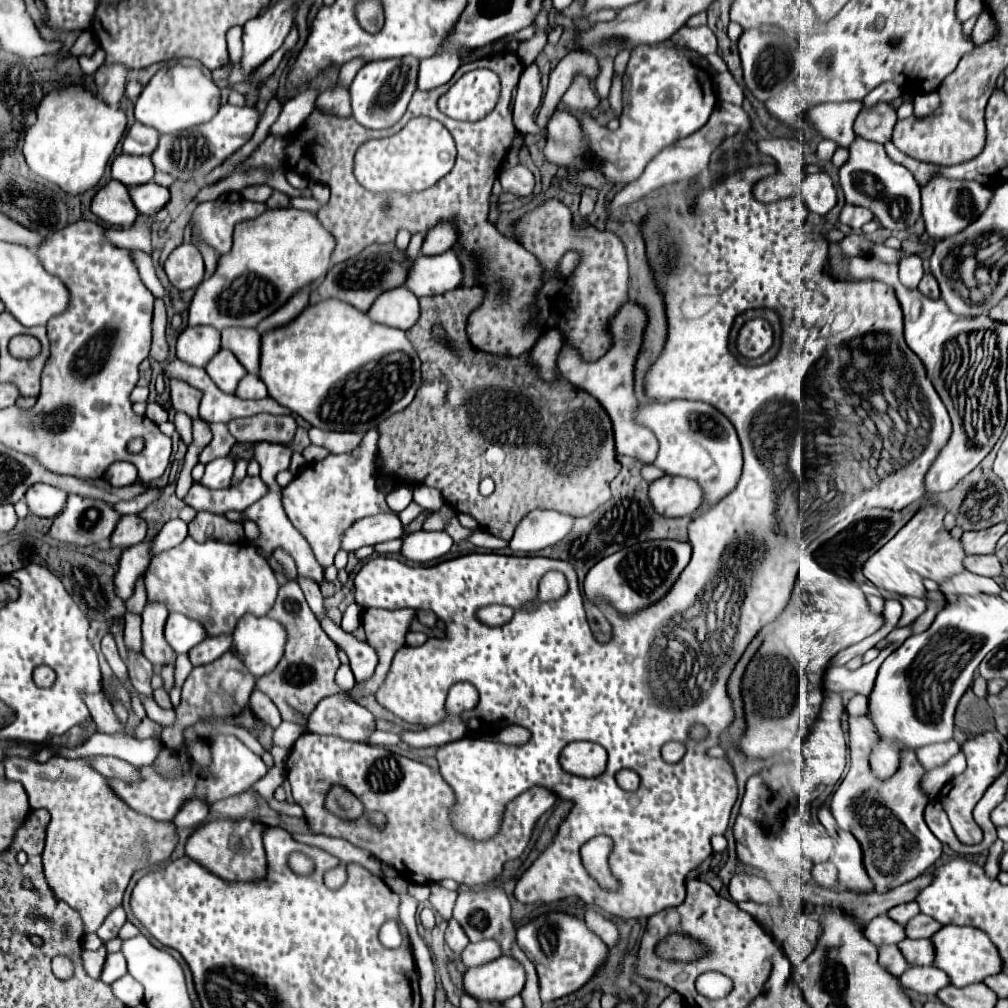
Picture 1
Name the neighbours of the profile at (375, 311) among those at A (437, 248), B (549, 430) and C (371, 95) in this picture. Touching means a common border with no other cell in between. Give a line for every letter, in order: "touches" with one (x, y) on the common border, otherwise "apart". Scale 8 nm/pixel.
A: apart
B: touches (418, 315)
C: apart

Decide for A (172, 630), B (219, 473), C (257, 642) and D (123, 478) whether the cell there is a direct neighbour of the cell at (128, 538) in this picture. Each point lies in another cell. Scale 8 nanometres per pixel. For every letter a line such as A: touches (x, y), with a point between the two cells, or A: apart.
A: apart
B: apart
C: apart
D: apart

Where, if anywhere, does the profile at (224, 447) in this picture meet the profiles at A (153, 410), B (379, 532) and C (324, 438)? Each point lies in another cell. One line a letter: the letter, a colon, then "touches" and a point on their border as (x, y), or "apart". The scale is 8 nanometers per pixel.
A: apart
B: apart
C: apart

